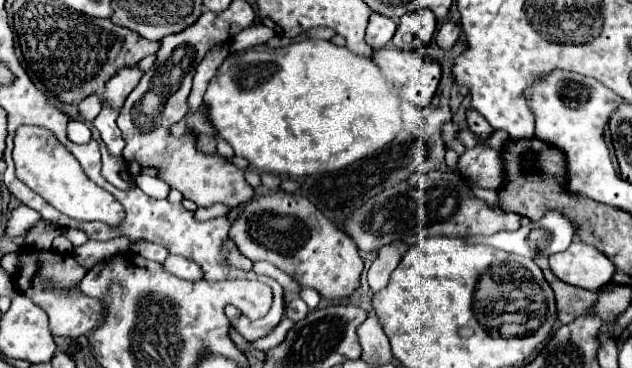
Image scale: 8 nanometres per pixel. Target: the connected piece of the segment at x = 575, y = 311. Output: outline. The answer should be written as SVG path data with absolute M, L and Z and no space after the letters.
M545 271L545 279L549 281L553 293L555 293L555 303L557 303L557 317L561 323L571 323L577 315L587 313L591 305L597 299L597 293L593 291L583 291L579 287L567 285L559 281L551 271Z

